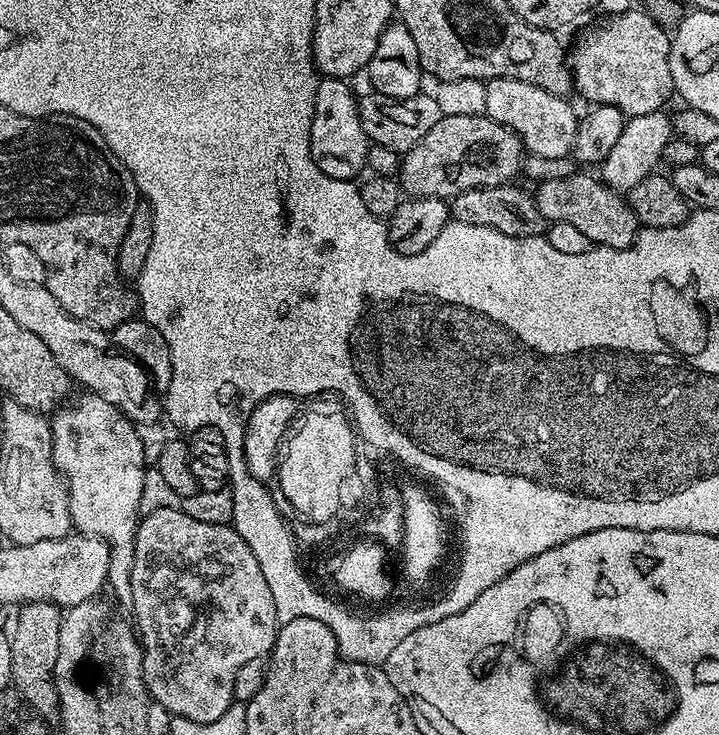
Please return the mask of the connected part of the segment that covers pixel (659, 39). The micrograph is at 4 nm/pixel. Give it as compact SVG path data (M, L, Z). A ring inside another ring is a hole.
M647 11L644 12L624 12L621 16L614 17L609 24L604 24L601 28L594 29L589 36L582 37L581 40L573 46L572 52L570 48L570 71L573 85L577 93L581 92L581 94L589 100L589 105L599 106L605 104L606 106L614 106L618 110L622 110L625 117L629 117L659 112L665 107L664 103L666 103L668 99L673 99L674 89L672 86L672 79L670 78L670 50L672 49L672 42L669 33L665 31L660 22Z

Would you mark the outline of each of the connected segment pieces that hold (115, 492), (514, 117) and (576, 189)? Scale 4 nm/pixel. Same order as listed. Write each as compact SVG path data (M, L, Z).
M91 394L80 395L84 396L78 397L77 400L69 399L63 406L55 409L51 417L54 466L60 471L68 486L68 505L73 529L77 533L97 536L98 539L107 542L110 548L107 587L110 592L112 588L118 603L128 606L132 602L130 574L134 566L136 525L141 515L142 478L146 471L142 442L136 433L137 425L126 419L114 406L110 406L110 402Z
M494 78L486 83L484 115L516 132L525 149L538 158L558 158L571 153L578 123L578 112L562 96L555 96L542 86L522 82L518 78Z
M577 174L568 178L541 180L535 187L536 205L545 221L553 224L567 222L569 226L575 226L581 234L586 234L589 245L629 248L636 240L636 233L641 231L642 225L634 210L630 210L627 199L621 193L608 188L595 175Z

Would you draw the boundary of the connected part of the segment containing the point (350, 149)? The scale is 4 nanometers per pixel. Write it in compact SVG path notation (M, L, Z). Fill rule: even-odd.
M324 76L317 83L316 97L314 98L314 118L310 122L310 154L314 158L318 170L322 170L322 174L335 180L355 181L356 175L360 171L363 173L368 167L370 141L366 130L362 130L357 93L352 93L352 88L348 84L351 83L347 79L338 76Z

